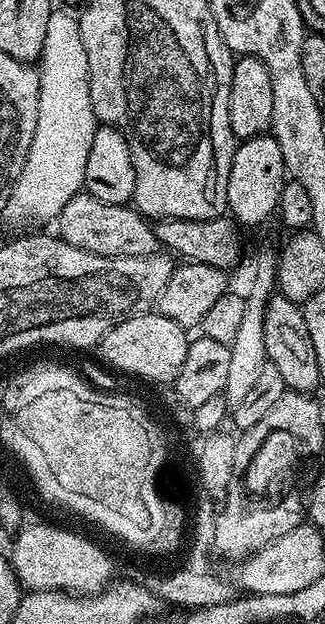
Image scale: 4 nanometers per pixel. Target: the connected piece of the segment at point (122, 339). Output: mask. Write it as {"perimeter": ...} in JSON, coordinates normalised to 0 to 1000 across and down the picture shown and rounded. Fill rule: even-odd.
{"perimeter":[[[489,502],[409,505],[345,524],[311,542],[308,574],[351,596],[388,595],[391,599],[425,601],[434,607],[474,607],[483,614],[529,615],[551,591],[563,591],[563,579],[575,572],[575,559],[588,548],[585,538],[569,537],[578,537],[572,526]]]}

